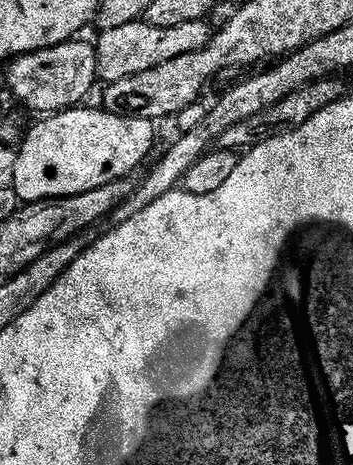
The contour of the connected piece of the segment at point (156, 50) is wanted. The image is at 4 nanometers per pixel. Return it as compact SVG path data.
M139 20L124 24L124 28L103 30L97 35L98 42L94 46L99 79L106 84L116 80L128 80L128 76L148 72L148 68L156 68L160 64L168 64L168 60L176 60L176 56L188 56L188 52L198 52L210 43L210 25L209 21L205 21L176 24L176 28L156 28L145 20Z

